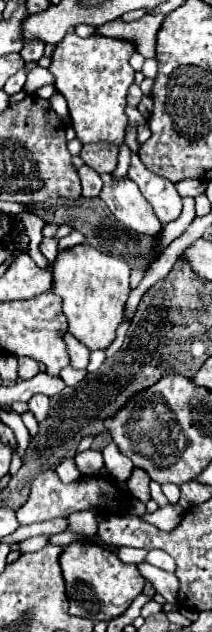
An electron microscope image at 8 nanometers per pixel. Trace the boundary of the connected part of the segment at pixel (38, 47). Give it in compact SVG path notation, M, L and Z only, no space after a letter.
M26 42L22 48L22 58L24 62L32 62L32 60L40 60L44 56L44 44L42 42Z

